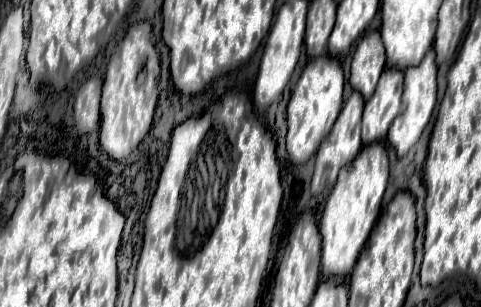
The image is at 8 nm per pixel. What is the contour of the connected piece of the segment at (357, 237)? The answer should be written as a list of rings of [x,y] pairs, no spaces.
[[[373,142],[373,146],[363,146],[361,154],[357,154],[357,158],[349,166],[345,166],[345,170],[341,170],[341,174],[337,176],[333,190],[327,196],[319,224],[319,232],[323,238],[321,242],[323,276],[333,276],[341,280],[353,270],[359,252],[363,250],[369,232],[379,218],[387,178],[389,178],[389,160],[387,160],[387,150],[383,148],[381,142]]]

